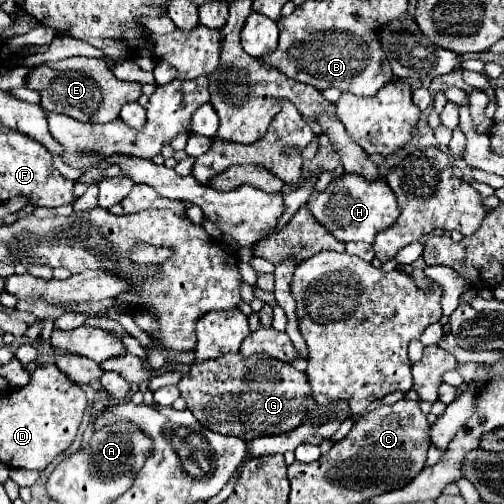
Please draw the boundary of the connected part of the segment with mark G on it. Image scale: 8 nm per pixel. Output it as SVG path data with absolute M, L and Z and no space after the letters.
M225 354L217 360L193 362L191 372L183 374L179 390L181 398L187 402L187 408L205 428L227 436L237 436L245 442L259 436L277 436L283 432L291 432L293 428L303 424L305 416L313 410L313 406L317 406L317 402L313 400L313 392L309 392L307 376L295 370L291 364L285 364L271 356L243 358L241 354Z

